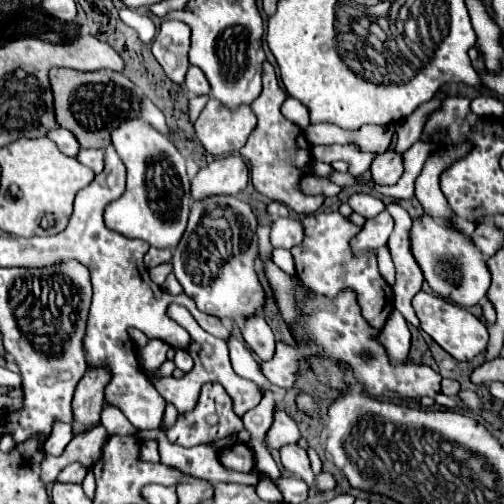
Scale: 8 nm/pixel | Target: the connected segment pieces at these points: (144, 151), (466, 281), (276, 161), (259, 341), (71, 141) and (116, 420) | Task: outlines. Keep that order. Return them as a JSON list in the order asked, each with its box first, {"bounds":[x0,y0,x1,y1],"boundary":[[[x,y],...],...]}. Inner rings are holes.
[{"bounds":[106,119,190,247],"boundary":[[[126,119],[120,123],[120,127],[112,131],[112,145],[126,165],[126,191],[106,207],[106,225],[130,239],[148,241],[152,247],[176,247],[186,229],[190,211],[186,159],[166,135],[160,135],[160,131],[144,123],[144,119]]]},{"bounds":[412,215,490,307],"boundary":[[[428,215],[414,219],[412,225],[412,255],[416,257],[424,279],[432,287],[432,291],[444,299],[450,299],[456,305],[470,307],[476,305],[488,291],[490,287],[490,273],[486,267],[486,261],[482,259],[480,249],[472,243],[472,239],[462,233],[464,221],[456,217],[456,231],[454,227],[448,227],[440,219],[432,219]]]},{"bounds":[240,61,324,215],"boundary":[[[268,61],[264,63],[262,87],[264,89],[262,89],[260,97],[250,105],[254,115],[258,117],[258,125],[252,131],[252,135],[248,137],[246,145],[240,149],[240,155],[246,159],[246,163],[250,163],[250,179],[258,193],[262,193],[264,197],[268,197],[272,201],[280,201],[280,203],[288,205],[290,209],[294,209],[300,215],[310,215],[324,201],[324,197],[308,197],[298,189],[300,177],[304,173],[308,173],[312,147],[302,137],[302,129],[296,127],[294,123],[290,123],[288,119],[284,119],[284,115],[280,113],[280,105],[286,99],[286,93],[280,89],[274,67]]]},{"bounds":[242,313,276,359],"boundary":[[[256,313],[256,315],[250,315],[244,319],[244,329],[242,329],[242,337],[244,341],[248,343],[248,347],[262,359],[270,359],[274,355],[274,347],[276,347],[276,341],[274,341],[274,333],[270,331],[268,323],[264,321],[264,315],[262,313]]]},{"bounds":[46,129,78,157],"boundary":[[[52,129],[46,137],[52,139],[60,147],[60,151],[64,151],[64,155],[76,157],[76,153],[78,153],[78,141],[74,139],[74,135],[68,129]]]},{"bounds":[100,405,136,435],"boundary":[[[104,405],[104,411],[100,413],[100,423],[106,427],[108,435],[134,435],[136,427],[122,415],[120,409],[112,407],[112,405]]]}]

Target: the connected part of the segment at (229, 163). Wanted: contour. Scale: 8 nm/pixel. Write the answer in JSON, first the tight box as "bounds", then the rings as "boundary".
{"bounds":[192,155,248,201],"boundary":[[[240,155],[220,157],[202,167],[192,179],[192,199],[200,201],[212,195],[238,195],[246,189],[248,167]]]}

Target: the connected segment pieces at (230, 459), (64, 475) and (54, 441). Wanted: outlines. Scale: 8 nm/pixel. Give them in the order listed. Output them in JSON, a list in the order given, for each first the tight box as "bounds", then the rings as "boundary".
[{"bounds":[216,443,254,471],"boundary":[[[236,443],[232,447],[222,447],[216,451],[220,463],[232,471],[254,471],[254,453],[246,443]]]},{"bounds":[58,463,88,483],"boundary":[[[70,463],[70,465],[66,465],[66,467],[60,471],[60,475],[58,475],[58,481],[82,483],[82,479],[86,477],[86,473],[88,473],[88,469],[86,469],[84,465],[80,465],[80,463]]]},{"bounds":[46,421,72,455],"boundary":[[[54,421],[54,427],[52,427],[52,433],[46,441],[46,453],[48,455],[62,455],[64,447],[70,443],[72,439],[72,427],[70,423],[64,423],[64,421]]]}]

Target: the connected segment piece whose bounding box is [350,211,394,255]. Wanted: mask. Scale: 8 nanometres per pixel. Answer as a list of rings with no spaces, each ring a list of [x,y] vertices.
[[[382,211],[380,215],[368,219],[364,223],[362,231],[350,241],[350,247],[352,247],[354,255],[366,253],[366,251],[376,253],[380,247],[386,245],[388,237],[392,233],[392,227],[394,227],[394,221],[392,221],[388,211]]]

